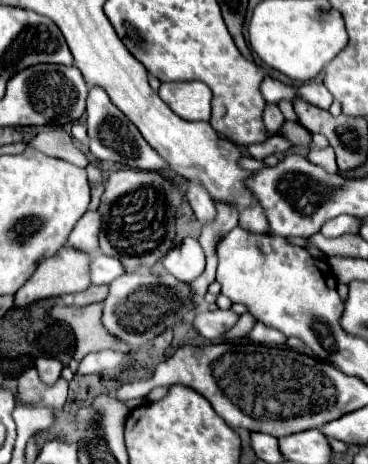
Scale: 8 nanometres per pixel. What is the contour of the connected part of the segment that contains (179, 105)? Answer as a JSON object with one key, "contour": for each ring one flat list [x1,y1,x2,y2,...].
{"contour":[[168,82,160,86,158,96,184,120,210,118,212,92,204,82]]}

